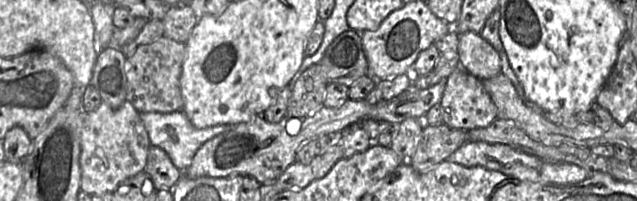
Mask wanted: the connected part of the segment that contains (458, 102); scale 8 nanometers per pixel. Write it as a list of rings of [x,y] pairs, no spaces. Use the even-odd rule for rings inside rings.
[[[460,67],[447,77],[441,106],[442,124],[452,129],[470,131],[484,128],[498,118],[497,107],[483,80]]]

